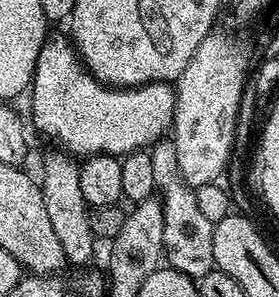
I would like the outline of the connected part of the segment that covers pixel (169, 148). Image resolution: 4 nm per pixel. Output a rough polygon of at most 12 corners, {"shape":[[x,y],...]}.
{"shape":[[171,140],[148,150],[162,199],[164,256],[198,280],[212,271],[213,222],[180,174]]}

